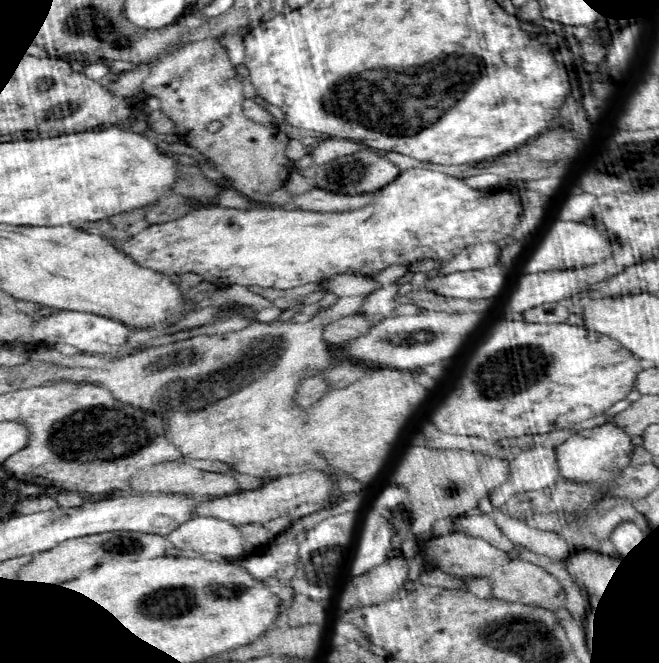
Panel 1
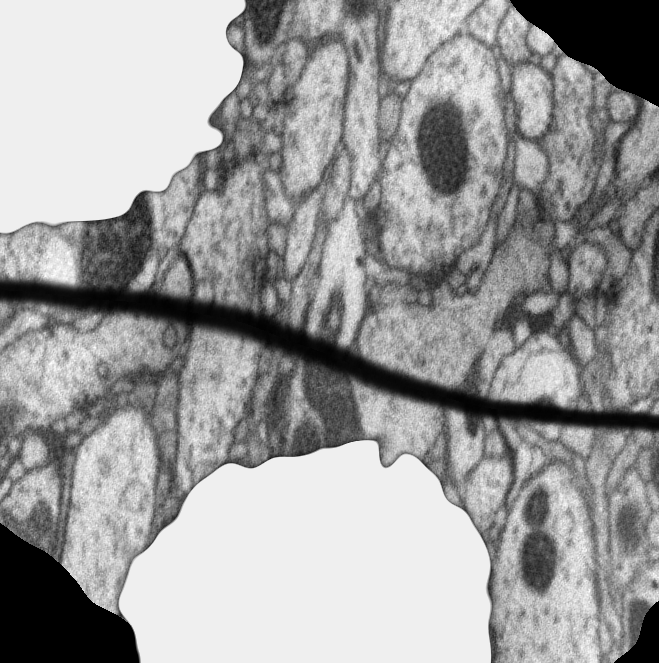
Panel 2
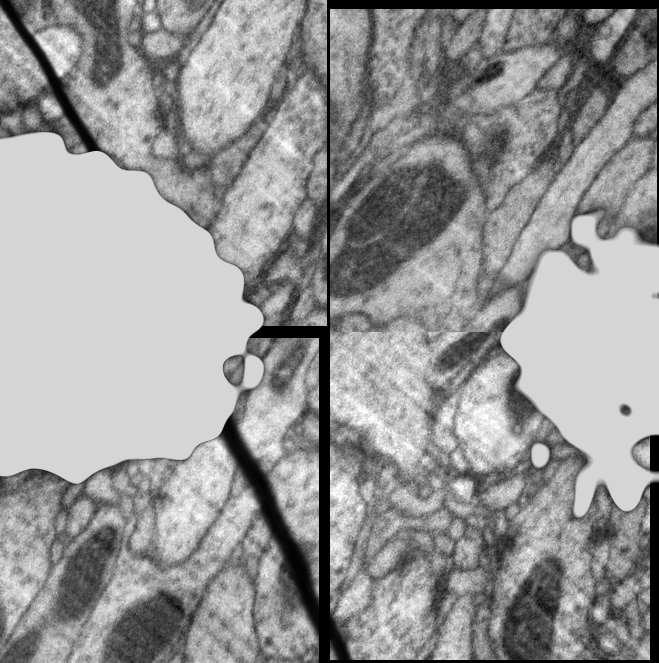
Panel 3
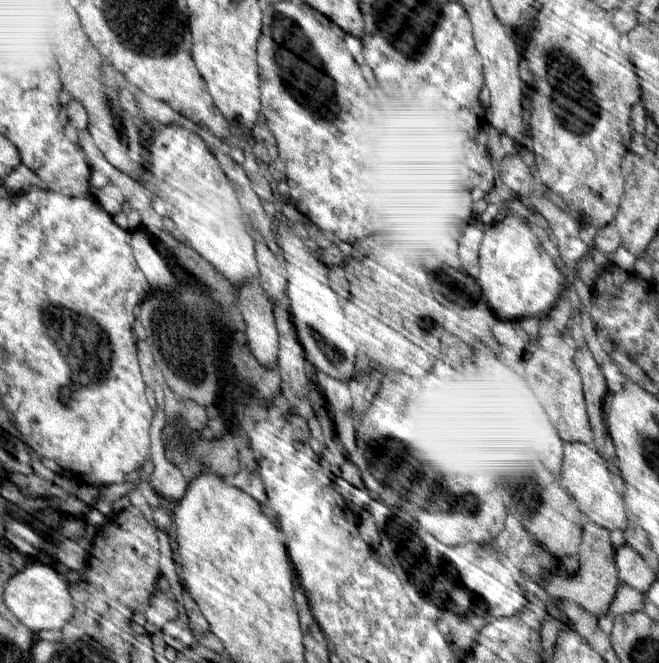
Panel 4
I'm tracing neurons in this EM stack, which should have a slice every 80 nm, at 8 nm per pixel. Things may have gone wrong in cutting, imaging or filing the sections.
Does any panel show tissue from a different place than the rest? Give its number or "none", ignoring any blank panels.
none

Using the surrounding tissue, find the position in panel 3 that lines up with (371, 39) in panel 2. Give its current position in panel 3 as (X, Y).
(194, 596)

